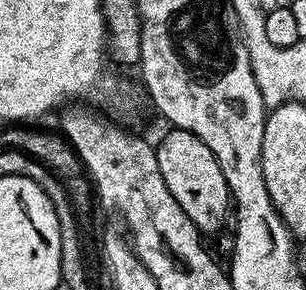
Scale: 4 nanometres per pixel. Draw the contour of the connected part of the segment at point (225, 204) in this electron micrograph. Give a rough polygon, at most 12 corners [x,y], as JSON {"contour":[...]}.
{"contour":[[184,129],[156,146],[165,185],[200,234],[224,225],[228,184]]}

